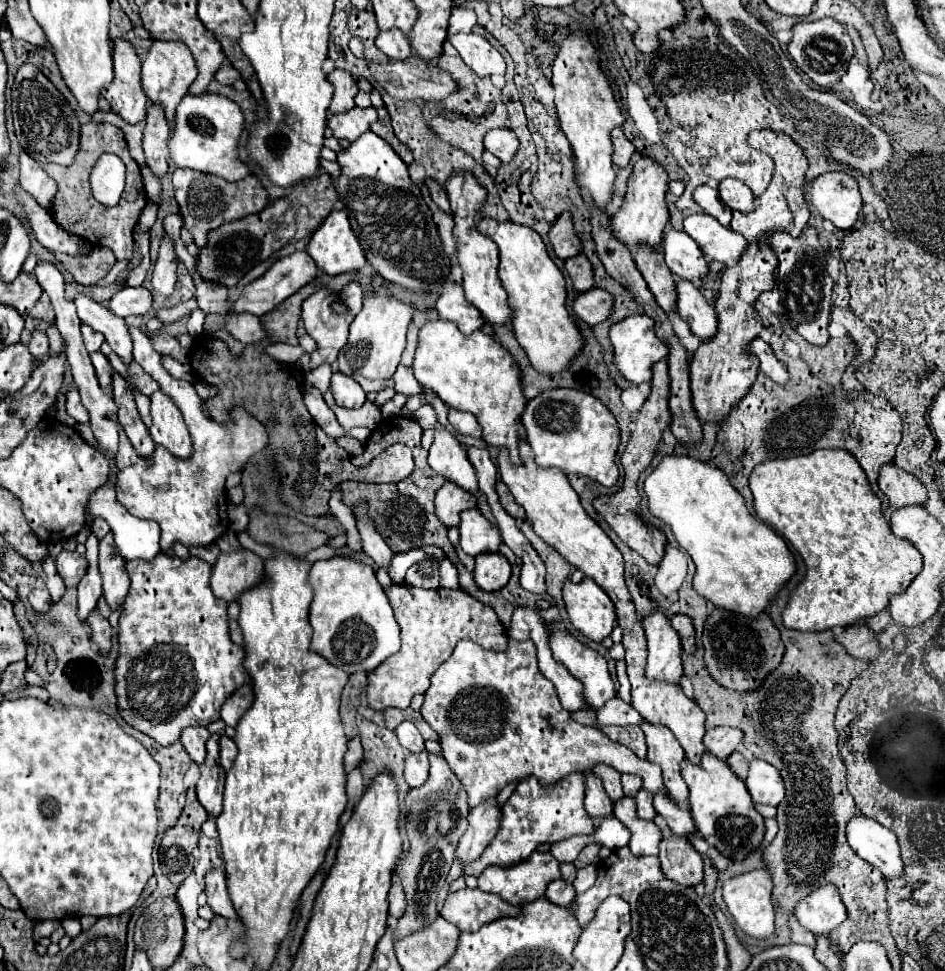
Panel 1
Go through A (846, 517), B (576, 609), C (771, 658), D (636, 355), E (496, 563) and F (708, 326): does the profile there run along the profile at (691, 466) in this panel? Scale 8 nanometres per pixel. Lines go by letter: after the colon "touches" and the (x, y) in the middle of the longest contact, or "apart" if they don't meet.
A: touches (775, 531)
B: apart
C: touches (739, 612)
D: apart
E: apart
F: apart

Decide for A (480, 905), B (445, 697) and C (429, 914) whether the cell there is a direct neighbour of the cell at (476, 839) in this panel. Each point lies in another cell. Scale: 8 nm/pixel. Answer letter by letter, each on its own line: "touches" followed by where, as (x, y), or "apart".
A: apart
B: touches (482, 803)
C: touches (462, 835)

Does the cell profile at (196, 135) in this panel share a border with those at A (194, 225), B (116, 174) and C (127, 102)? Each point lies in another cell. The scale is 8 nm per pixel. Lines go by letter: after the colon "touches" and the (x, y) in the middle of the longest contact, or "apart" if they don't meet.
A: touches (210, 174)
B: apart
C: apart

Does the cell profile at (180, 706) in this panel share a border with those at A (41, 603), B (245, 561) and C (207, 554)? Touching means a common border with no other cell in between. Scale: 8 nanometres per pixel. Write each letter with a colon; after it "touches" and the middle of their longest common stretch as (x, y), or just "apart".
A: apart
B: touches (211, 590)
C: touches (201, 559)

